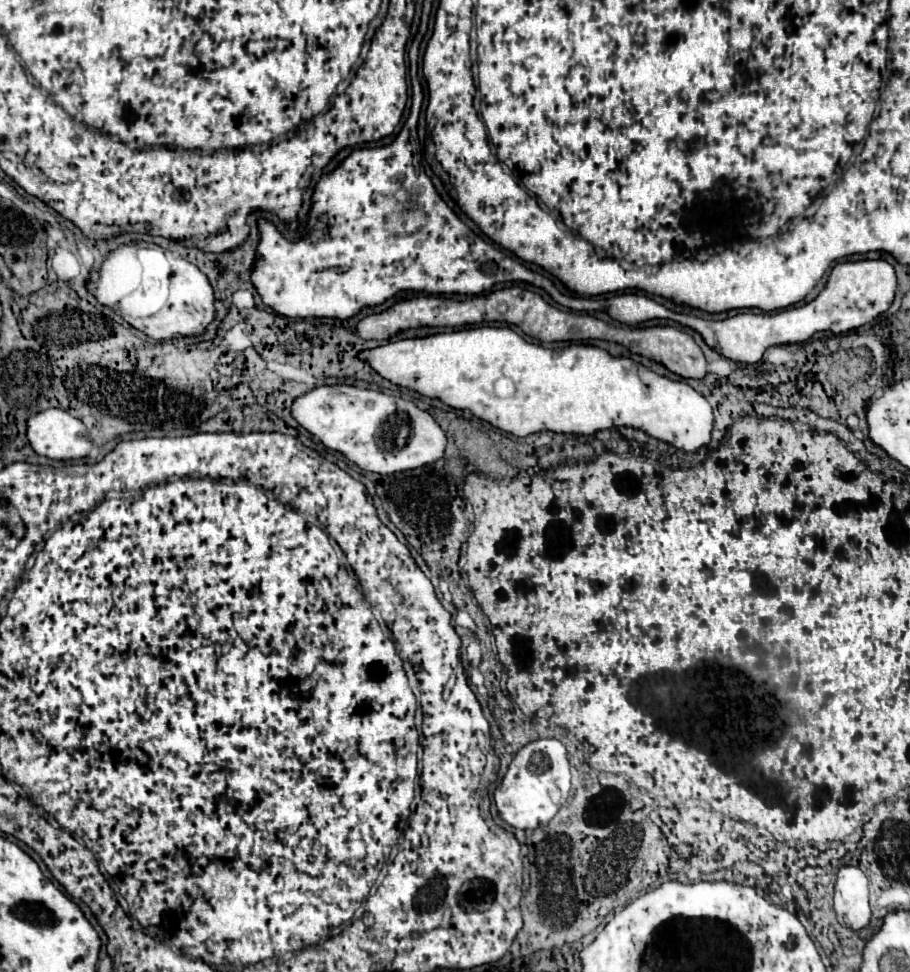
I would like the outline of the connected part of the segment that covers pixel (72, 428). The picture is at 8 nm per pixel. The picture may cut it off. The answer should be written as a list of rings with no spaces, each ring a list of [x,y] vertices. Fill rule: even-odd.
[[[48,408],[28,418],[26,436],[30,448],[50,460],[76,460],[92,450],[84,424],[62,408]]]

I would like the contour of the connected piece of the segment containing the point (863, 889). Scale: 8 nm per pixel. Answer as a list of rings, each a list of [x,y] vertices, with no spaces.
[[[842,866],[838,870],[836,886],[834,886],[834,912],[842,926],[852,930],[860,930],[870,922],[870,906],[868,906],[868,886],[864,886],[864,874],[856,866]]]

